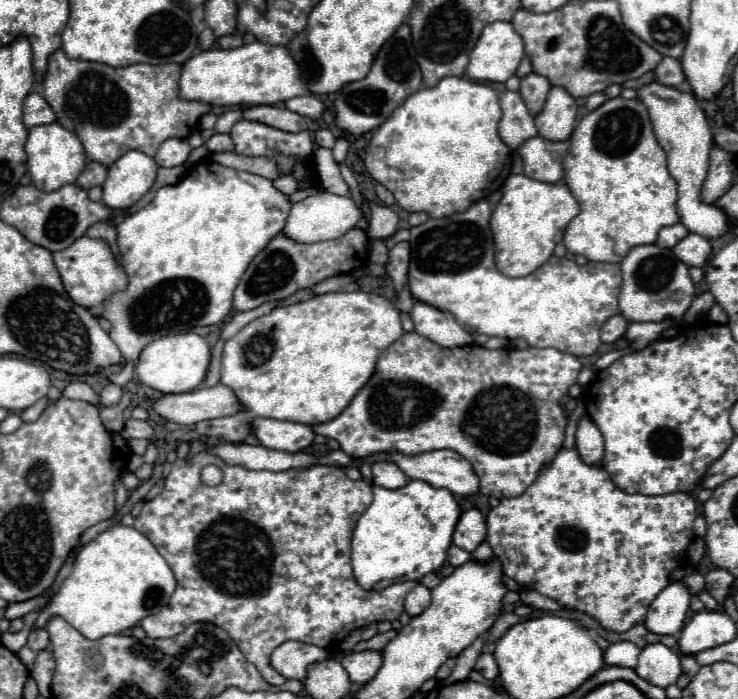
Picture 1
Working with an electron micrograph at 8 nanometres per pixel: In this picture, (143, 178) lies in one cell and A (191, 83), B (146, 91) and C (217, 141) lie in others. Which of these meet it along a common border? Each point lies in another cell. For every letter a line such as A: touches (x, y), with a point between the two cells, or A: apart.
A: apart
B: touches (129, 151)
C: apart

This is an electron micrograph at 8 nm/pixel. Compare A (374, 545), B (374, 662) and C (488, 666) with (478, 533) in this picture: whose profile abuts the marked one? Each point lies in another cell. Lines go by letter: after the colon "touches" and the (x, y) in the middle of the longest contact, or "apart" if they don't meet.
A: touches (455, 527)
B: apart
C: apart

